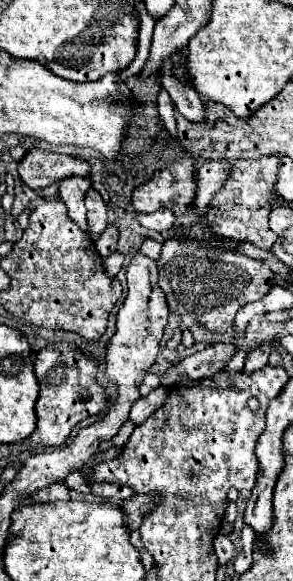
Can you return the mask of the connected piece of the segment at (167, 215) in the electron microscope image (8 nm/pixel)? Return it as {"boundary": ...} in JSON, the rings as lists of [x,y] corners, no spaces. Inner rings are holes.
{"boundary":[[[165,208],[165,210],[157,210],[157,212],[153,212],[153,214],[135,214],[135,220],[137,220],[143,228],[147,228],[147,230],[167,232],[167,230],[173,226],[175,216],[173,216],[173,212],[171,212],[169,208]]]}

